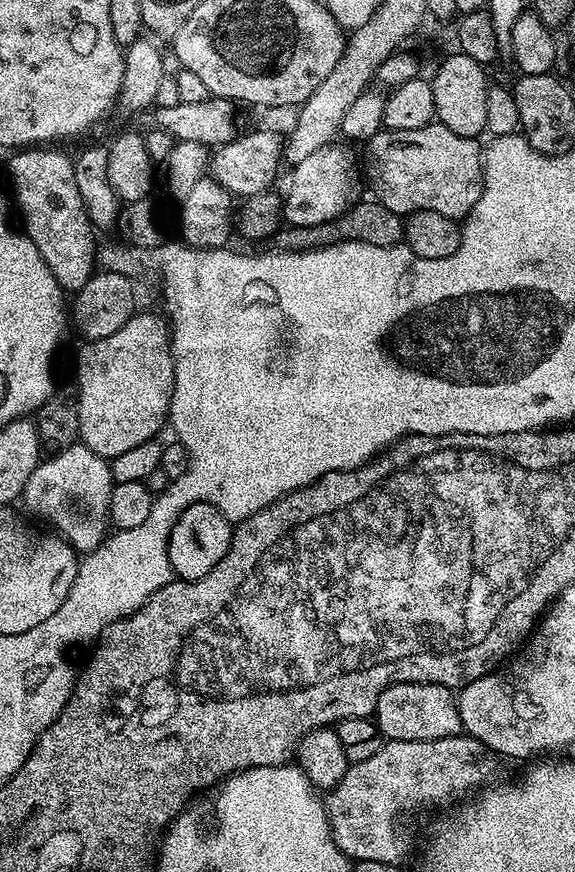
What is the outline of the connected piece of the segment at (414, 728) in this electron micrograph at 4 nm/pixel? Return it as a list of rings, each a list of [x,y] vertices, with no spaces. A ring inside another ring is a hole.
[[[395,684],[382,690],[374,719],[385,740],[437,740],[462,732],[457,693],[441,684]]]

